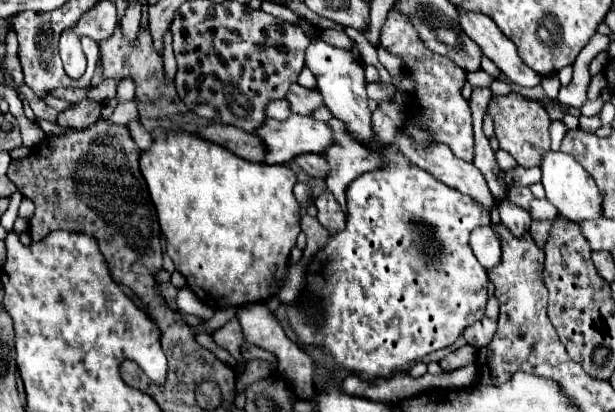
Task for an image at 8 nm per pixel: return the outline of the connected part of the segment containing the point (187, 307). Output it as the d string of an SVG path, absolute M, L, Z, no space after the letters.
M182 288L182 290L178 292L176 304L178 304L178 310L180 310L180 312L198 316L198 318L202 318L202 320L210 320L210 318L214 316L214 310L208 310L208 308L192 294L192 290L188 290L188 288Z

